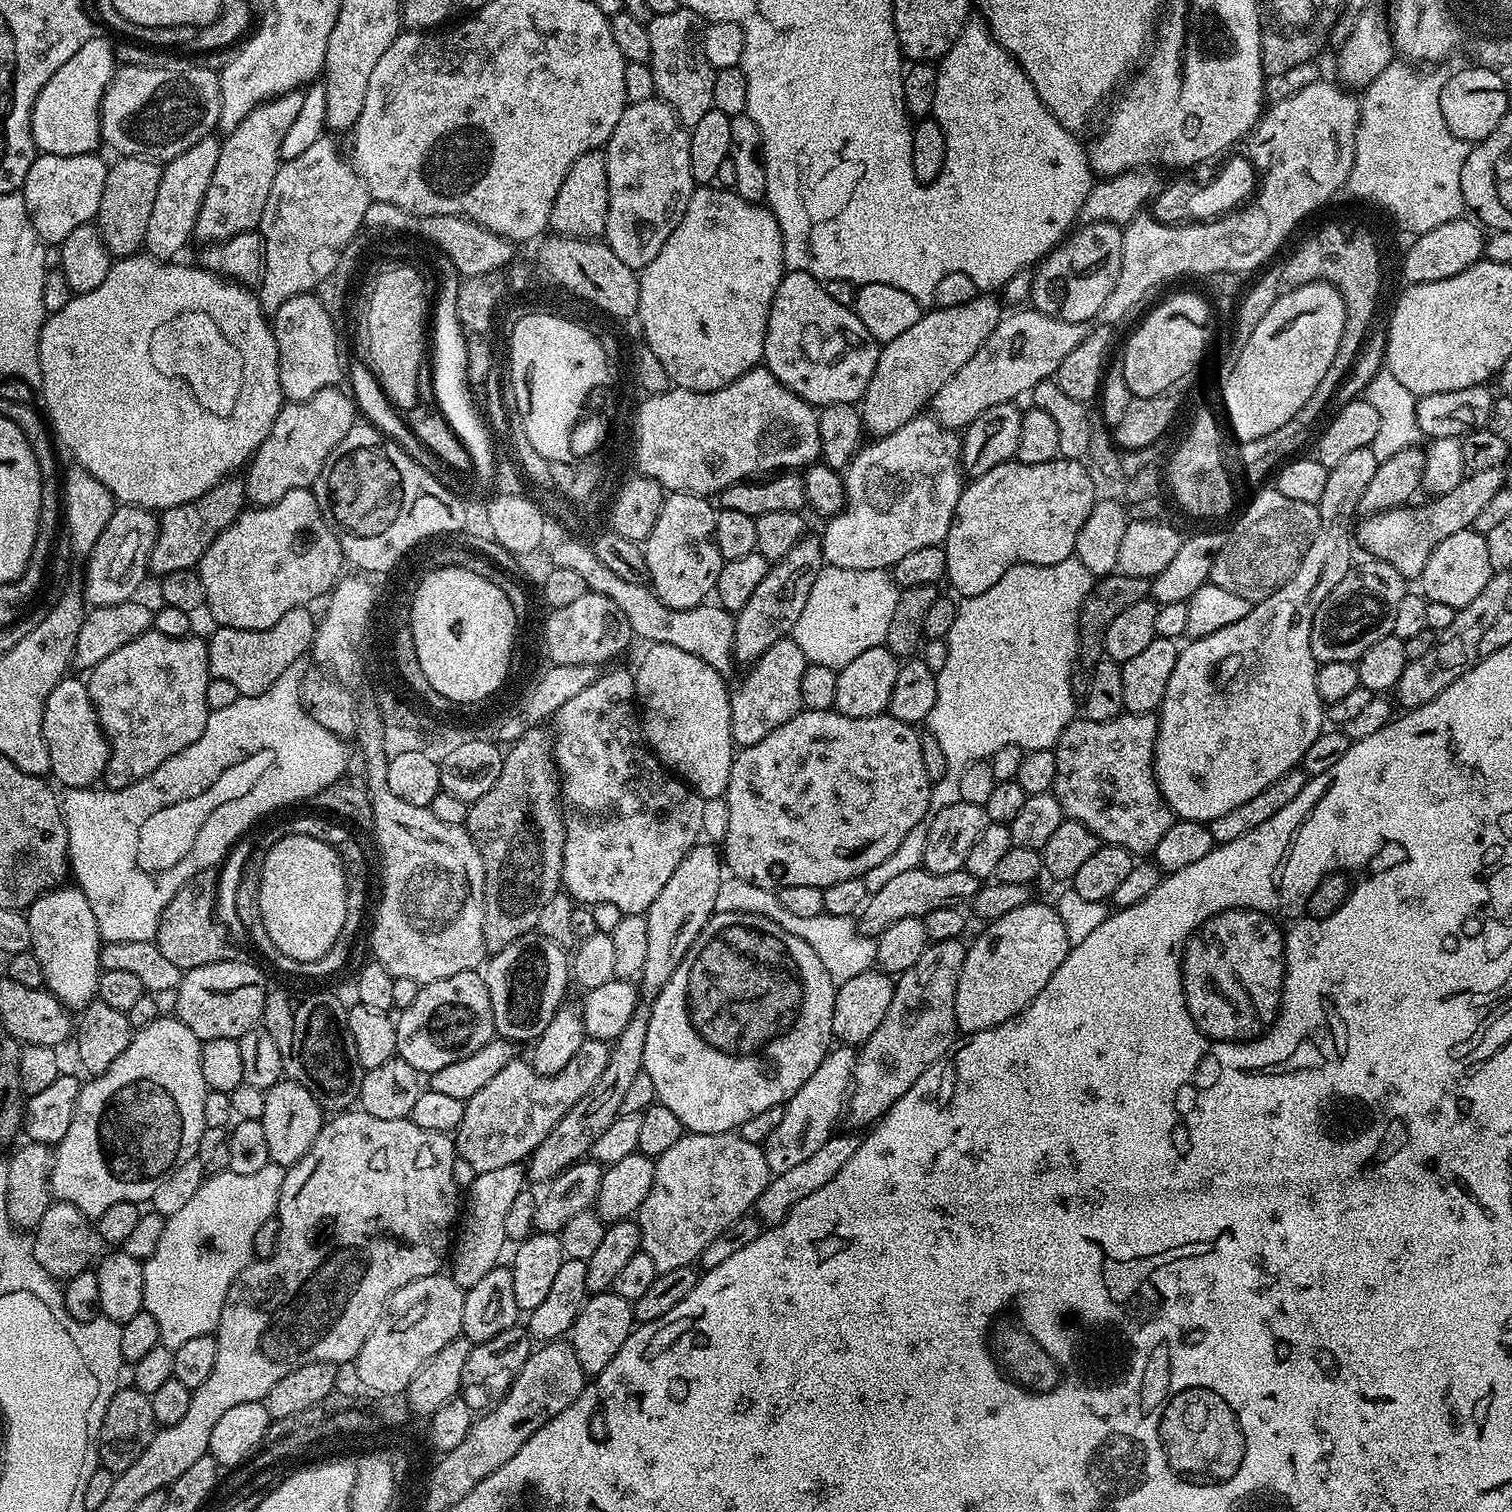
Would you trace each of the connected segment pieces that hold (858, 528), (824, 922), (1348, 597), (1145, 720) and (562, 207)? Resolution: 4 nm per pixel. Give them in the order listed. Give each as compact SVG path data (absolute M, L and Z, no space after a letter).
M931 414L914 417L892 434L869 439L858 449L848 467L843 469L844 508L825 523L828 525L819 537L823 559L846 570L888 570L898 562L898 558L911 554L913 550L922 550L922 546L943 545L958 498L966 487L960 467L961 443L961 437L953 429L942 427Z
M725 878L718 886L716 912L749 912L758 914L770 922L778 922L782 930L802 938L802 942L806 942L810 950L818 954L822 966L826 966L826 974L830 974L830 978L837 985L850 982L850 978L869 971L876 964L876 940L871 936L865 936L853 917L835 916L826 911L810 918L790 914L790 910L782 906L779 895L771 888L754 886L752 882L745 880Z
M1368 558L1365 561L1365 564L1357 563L1352 571L1346 574L1346 578L1342 578L1342 582L1338 582L1338 586L1334 586L1334 590L1330 590L1328 597L1316 607L1310 630L1310 650L1320 664L1355 662L1362 654L1366 654L1366 650L1370 650L1370 646L1374 646L1374 642L1378 642L1378 638L1392 635L1394 613L1397 612L1398 602L1402 602L1406 591L1405 577L1400 576L1398 570L1394 570L1394 566L1390 566L1385 560Z
M1124 712L1112 720L1073 719L1062 730L1054 749L1058 774L1052 792L1058 798L1065 817L1082 822L1104 844L1122 846L1144 858L1155 853L1158 841L1174 823L1174 813L1160 793L1156 781L1156 726L1158 720L1151 712Z
M603 151L582 154L570 166L558 196L554 198L554 210L550 210L548 228L562 236L579 236L582 240L603 237L608 213L608 162Z

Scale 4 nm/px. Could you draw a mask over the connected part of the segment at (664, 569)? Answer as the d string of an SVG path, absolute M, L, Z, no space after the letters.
M668 492L664 498L664 505L662 510L658 514L658 522L654 522L654 530L650 530L650 534L646 539L642 541L642 547L644 550L644 566L646 569L647 579L650 581L650 587L656 596L665 604L671 608L693 608L699 604L705 603L715 593L716 583L718 582L718 574L722 570L724 565L724 559L720 557L720 551L716 545L716 514L717 509L712 508L713 501L706 496L696 496L693 492Z

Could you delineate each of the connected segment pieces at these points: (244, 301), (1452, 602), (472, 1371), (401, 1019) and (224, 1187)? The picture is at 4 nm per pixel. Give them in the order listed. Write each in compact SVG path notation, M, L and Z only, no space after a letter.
M147 254L119 257L110 266L106 279L98 290L73 295L62 310L51 313L40 331L40 365L44 392L44 404L48 407L47 419L55 439L68 447L75 463L87 470L106 490L110 490L121 505L149 510L163 510L194 502L209 492L215 484L221 484L245 467L252 456L266 442L274 418L284 407L284 391L278 378L278 346L272 333L269 317L260 308L255 291L243 284L225 280L207 268L156 260Z
M1470 527L1458 530L1458 534L1450 534L1450 538L1442 538L1442 542L1434 546L1418 577L1418 588L1425 600L1443 602L1446 606L1454 606L1459 610L1462 606L1470 606L1471 600L1484 589L1486 582L1490 582L1492 573L1486 535Z
M524 1326L502 1330L502 1334L477 1344L470 1350L466 1366L462 1366L459 1395L463 1396L466 1406L470 1406L473 1414L489 1412L508 1395L509 1386L533 1351L534 1341Z
M476 970L423 985L418 990L418 998L414 998L410 1006L399 1009L396 1020L396 1050L399 1059L414 1066L414 1070L421 1074L431 1074L442 1070L442 1066L451 1066L454 1062L462 1062L462 1058L470 1058L470 1054L482 1050L482 1046L486 1046L495 1036L494 1010L490 1006L488 987L483 975Z
M270 1162L255 1174L226 1171L209 1175L204 1184L198 1186L198 1194L194 1194L194 1198L190 1198L190 1202L186 1202L178 1214L165 1219L162 1238L158 1238L154 1254L143 1261L143 1311L154 1314L154 1322L158 1322L160 1327L160 1339L167 1348L174 1350L190 1338L202 1338L215 1333L230 1286L254 1259L254 1234L258 1234L262 1222L275 1217L285 1171L281 1164Z

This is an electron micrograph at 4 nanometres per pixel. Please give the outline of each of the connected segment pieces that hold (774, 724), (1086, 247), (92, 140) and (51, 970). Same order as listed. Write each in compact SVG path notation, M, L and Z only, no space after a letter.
M790 638L780 640L776 645L770 646L761 657L747 670L748 677L740 684L740 689L731 693L732 709L730 710L730 730L732 731L732 743L737 749L754 746L754 742L762 742L770 730L778 730L782 722L790 722L802 711L800 699L802 698L802 670L806 661L802 650L798 650L796 643Z
M1104 220L1077 227L1035 269L1031 307L1047 316L1059 316L1061 320L1075 324L1091 321L1091 316L1099 317L1100 307L1106 302L1106 298L1110 298L1114 282L1118 282L1118 270L1122 270L1123 237L1121 225L1108 224Z
M94 34L86 46L82 46L82 50L70 58L70 62L54 70L50 82L42 86L32 107L32 137L41 153L73 156L95 153L96 147L101 147L100 103L117 67L113 45L108 45L100 34Z
M61 886L45 892L26 910L29 926L32 928L32 944L30 951L38 963L42 965L44 988L58 998L60 1004L69 1010L83 1010L97 999L100 988L100 949L102 941L98 922L94 922L94 910L90 910L90 902L86 902L86 894L75 886Z

